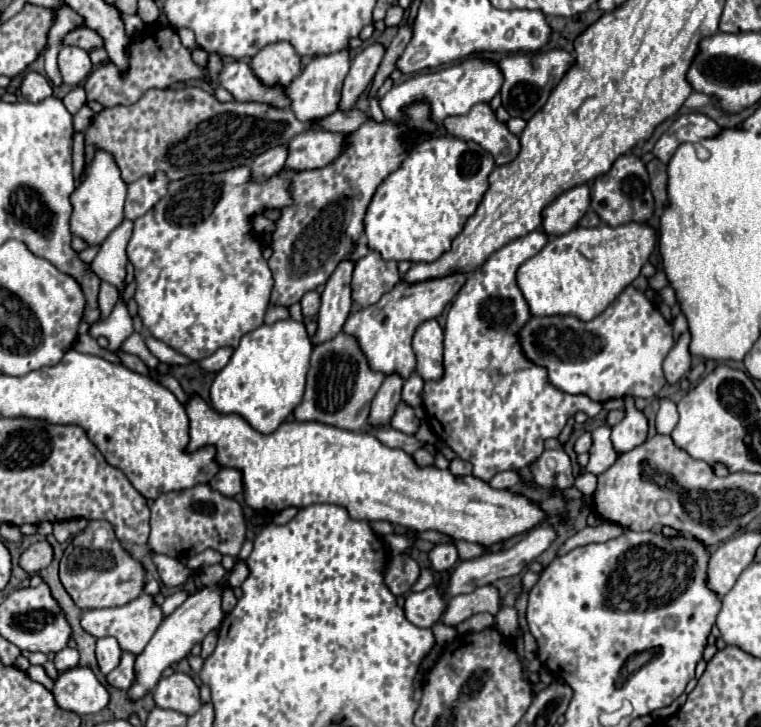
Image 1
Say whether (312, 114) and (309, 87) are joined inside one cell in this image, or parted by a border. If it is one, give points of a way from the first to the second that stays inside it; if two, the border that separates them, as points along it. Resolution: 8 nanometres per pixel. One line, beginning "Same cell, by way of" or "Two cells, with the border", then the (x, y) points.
Same cell, by way of (311, 101)

